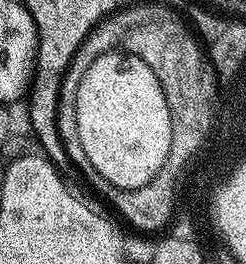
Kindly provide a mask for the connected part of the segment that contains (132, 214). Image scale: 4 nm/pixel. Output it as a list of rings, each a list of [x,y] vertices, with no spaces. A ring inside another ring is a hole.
[[[165,19],[162,21],[142,21],[133,24],[131,28],[123,34],[123,48],[134,54],[150,71],[154,71],[154,79],[162,87],[162,95],[166,95],[166,107],[170,107],[170,123],[172,124],[172,138],[168,148],[168,162],[150,183],[146,183],[137,189],[119,189],[114,187],[98,171],[94,171],[94,163],[86,159],[86,151],[82,151],[82,143],[78,139],[76,130],[76,92],[78,83],[82,83],[82,75],[86,75],[86,67],[94,63],[92,49],[78,47],[74,51],[74,59],[70,59],[70,67],[62,79],[60,88],[60,98],[58,99],[58,135],[64,140],[66,155],[70,155],[75,172],[80,172],[130,224],[136,229],[141,229],[144,233],[152,233],[155,229],[160,229],[173,220],[175,207],[172,206],[174,199],[171,195],[172,176],[175,174],[175,168],[183,164],[185,157],[195,149],[200,143],[200,138],[206,132],[205,124],[208,119],[205,114],[208,113],[208,107],[200,101],[200,61],[198,55],[202,51],[201,42],[197,34],[183,21],[171,21]],[[184,23],[184,25],[183,25]],[[129,31],[129,33],[128,33]],[[184,105],[189,105],[189,109],[184,109]]]

